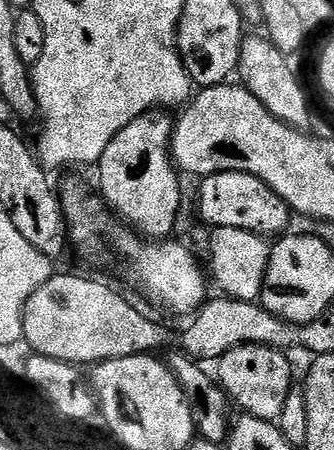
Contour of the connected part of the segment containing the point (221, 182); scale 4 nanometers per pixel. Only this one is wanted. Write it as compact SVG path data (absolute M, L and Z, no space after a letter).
M215 173L203 178L199 185L198 217L205 226L216 229L234 227L259 233L265 239L275 238L287 230L284 228L288 225L290 208L262 179L246 173Z

